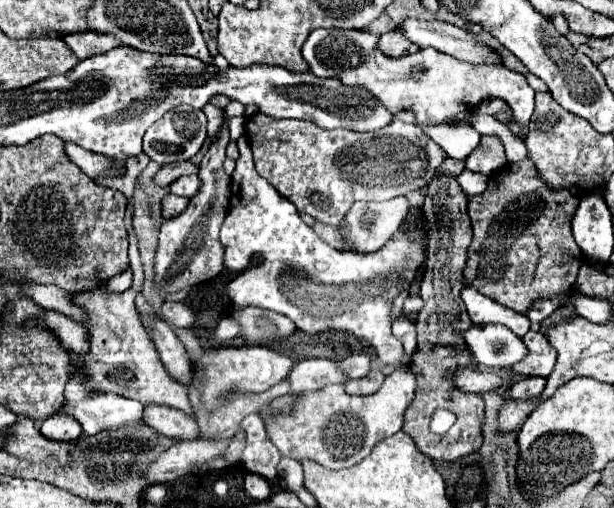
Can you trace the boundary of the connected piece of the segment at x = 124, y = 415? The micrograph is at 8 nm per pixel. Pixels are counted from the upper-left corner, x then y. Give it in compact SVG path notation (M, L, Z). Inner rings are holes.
M74 374L74 378L70 378L70 382L66 384L66 406L60 412L74 416L82 424L84 434L88 436L120 430L126 426L144 426L144 418L142 418L144 408L140 402L128 398L116 398L116 394L86 394L84 374Z

